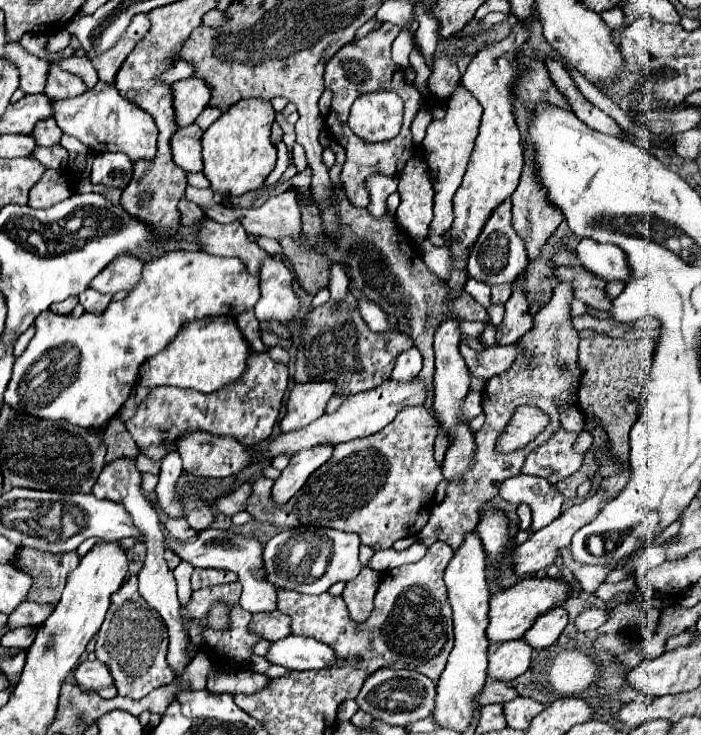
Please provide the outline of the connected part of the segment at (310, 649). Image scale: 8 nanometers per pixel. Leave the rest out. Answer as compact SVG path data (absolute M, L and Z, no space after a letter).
M289 635L281 641L275 641L265 655L273 665L283 665L287 669L305 671L305 669L325 669L335 665L335 651L329 645L313 639Z

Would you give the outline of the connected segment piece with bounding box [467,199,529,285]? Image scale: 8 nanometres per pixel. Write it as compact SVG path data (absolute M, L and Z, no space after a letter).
M509 199L503 201L501 205L497 205L495 211L491 213L491 217L487 219L479 239L471 247L471 255L467 259L467 271L473 279L487 281L489 285L507 283L507 281L515 281L515 277L527 267L527 263L529 263L527 251L523 249L523 241L511 225L511 207L513 207L513 203Z

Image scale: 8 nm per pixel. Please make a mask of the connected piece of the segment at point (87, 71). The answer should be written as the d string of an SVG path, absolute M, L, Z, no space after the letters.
M65 57L65 59L59 59L57 65L63 67L65 71L69 71L69 73L79 75L79 77L87 83L89 89L91 89L91 87L95 85L95 81L97 81L97 73L95 73L91 61L85 59L85 57Z

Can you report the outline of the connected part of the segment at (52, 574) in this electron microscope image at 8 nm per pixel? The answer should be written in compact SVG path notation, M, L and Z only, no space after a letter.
M23 547L17 555L15 567L33 577L33 587L27 595L29 601L57 603L65 587L67 575L79 565L77 551L69 553L47 553Z

